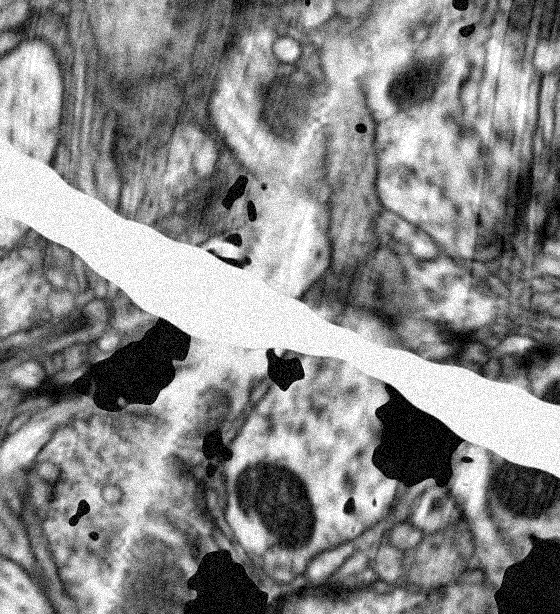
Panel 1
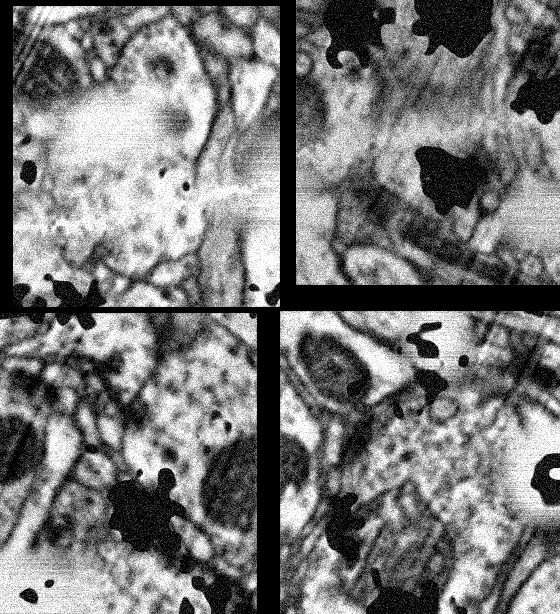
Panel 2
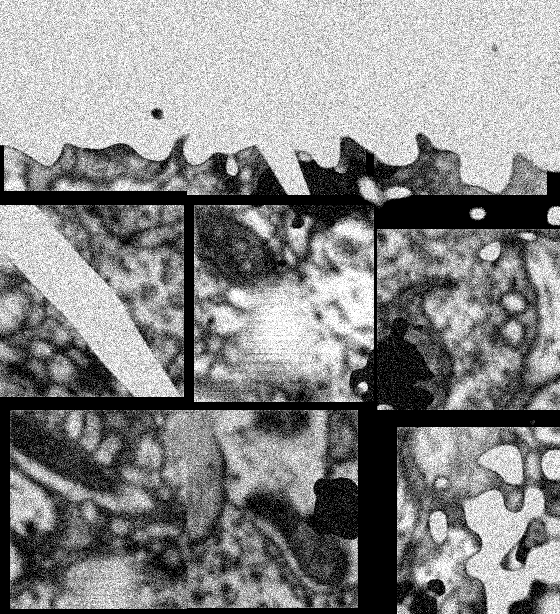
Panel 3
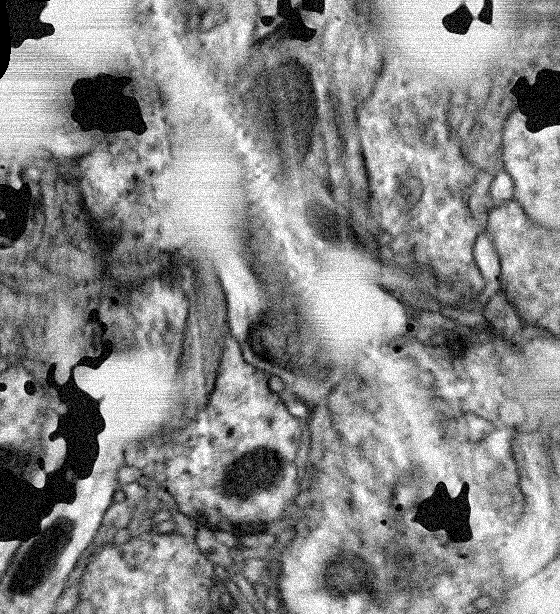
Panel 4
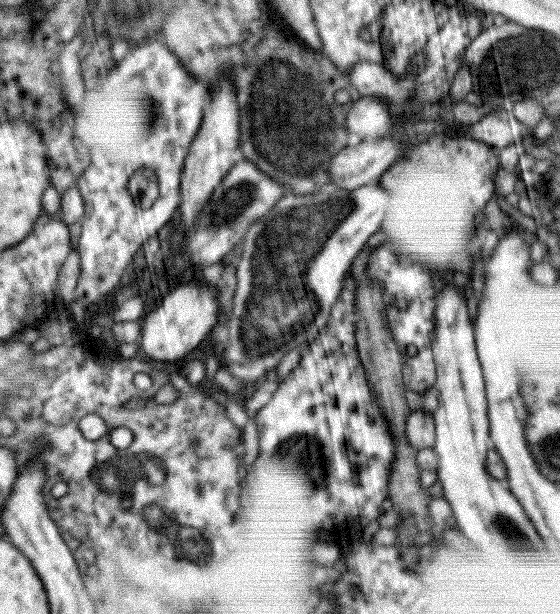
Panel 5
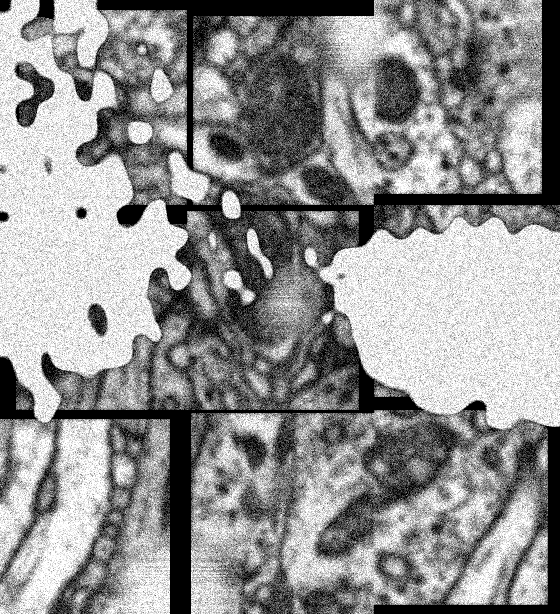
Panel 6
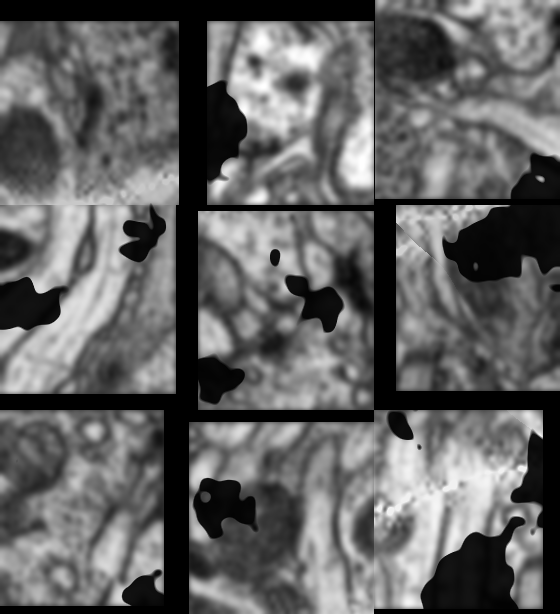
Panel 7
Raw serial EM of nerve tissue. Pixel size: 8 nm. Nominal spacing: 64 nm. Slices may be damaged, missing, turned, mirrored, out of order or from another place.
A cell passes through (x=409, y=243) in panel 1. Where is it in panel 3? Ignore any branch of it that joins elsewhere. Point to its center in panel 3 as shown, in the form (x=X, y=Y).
(x=158, y=236)

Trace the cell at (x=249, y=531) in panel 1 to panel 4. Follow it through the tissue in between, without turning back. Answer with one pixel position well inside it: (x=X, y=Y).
(x=228, y=462)

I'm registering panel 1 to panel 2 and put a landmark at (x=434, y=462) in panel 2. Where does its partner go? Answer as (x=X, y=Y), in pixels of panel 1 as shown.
(x=129, y=474)

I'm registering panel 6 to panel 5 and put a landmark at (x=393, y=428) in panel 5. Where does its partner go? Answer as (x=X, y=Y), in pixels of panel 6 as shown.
(x=156, y=475)

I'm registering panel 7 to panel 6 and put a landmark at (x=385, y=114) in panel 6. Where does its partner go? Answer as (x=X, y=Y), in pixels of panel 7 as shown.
(x=28, y=182)

